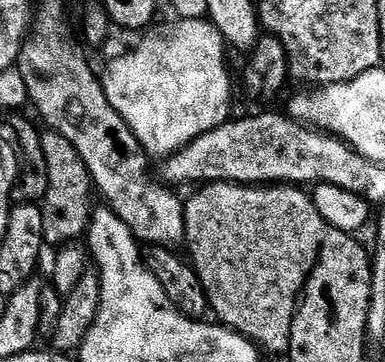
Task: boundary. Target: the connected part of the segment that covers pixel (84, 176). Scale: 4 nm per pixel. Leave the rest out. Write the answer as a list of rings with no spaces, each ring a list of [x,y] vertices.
[[[45,129],[41,133],[42,156],[46,156],[48,169],[48,190],[42,196],[42,228],[44,241],[49,247],[59,247],[65,242],[83,239],[92,223],[92,194],[94,198],[94,183],[82,156],[78,156],[78,148],[66,140],[56,130]]]

